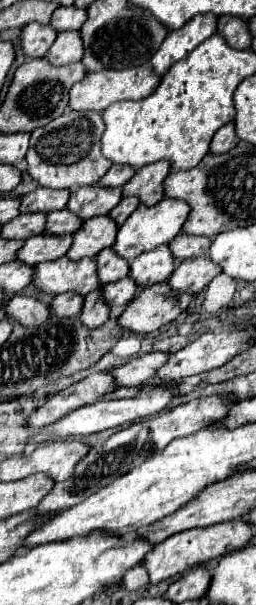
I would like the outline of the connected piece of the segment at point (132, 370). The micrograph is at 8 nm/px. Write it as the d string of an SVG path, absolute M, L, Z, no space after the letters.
M151 352L141 358L133 358L127 364L111 370L119 386L141 386L157 374L157 370L169 360L171 352Z

